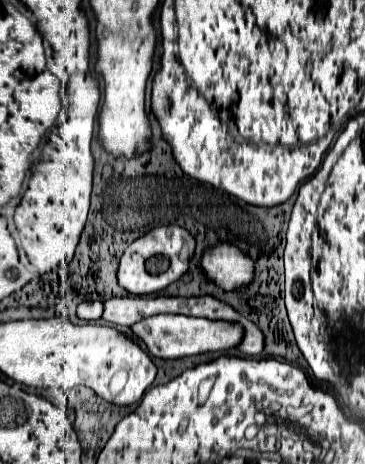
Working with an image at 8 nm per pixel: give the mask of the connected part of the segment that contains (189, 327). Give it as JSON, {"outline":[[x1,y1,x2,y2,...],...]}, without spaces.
{"outline":[[154,315,134,323,130,329,146,345,150,355,160,359,180,359,206,351,228,351,236,341,242,339,240,327,232,323,212,323,206,319,192,319,184,315]]}

